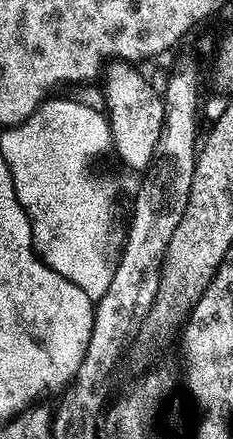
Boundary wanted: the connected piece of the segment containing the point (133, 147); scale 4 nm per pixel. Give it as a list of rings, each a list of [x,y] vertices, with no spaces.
[[[139,74],[128,78],[115,78],[107,88],[107,121],[111,123],[111,140],[114,153],[131,170],[143,170],[156,161],[163,139],[165,106],[160,91],[154,90]]]

